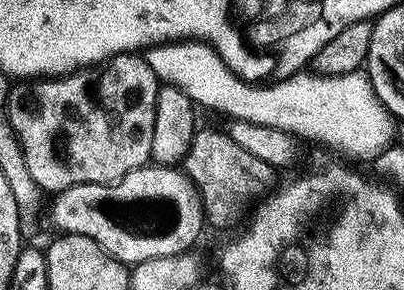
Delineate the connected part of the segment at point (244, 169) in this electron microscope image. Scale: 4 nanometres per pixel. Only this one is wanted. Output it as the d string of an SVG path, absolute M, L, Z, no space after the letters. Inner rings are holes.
M195 130L184 160L184 170L202 196L205 222L214 227L232 226L238 219L238 195L265 196L266 186L276 174L274 167L241 148L225 130Z

